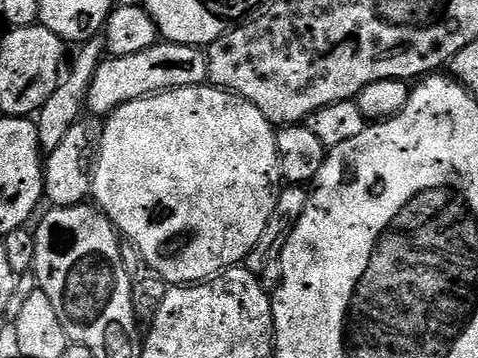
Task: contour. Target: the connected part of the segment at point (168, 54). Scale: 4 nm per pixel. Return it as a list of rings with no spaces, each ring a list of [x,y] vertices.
[[[157,41],[150,49],[142,53],[130,53],[126,57],[108,57],[96,68],[96,75],[92,78],[92,88],[88,90],[87,106],[92,106],[92,111],[101,117],[107,117],[123,103],[135,99],[144,99],[147,95],[156,95],[159,91],[173,91],[179,87],[198,87],[208,79],[208,57],[201,48]]]

